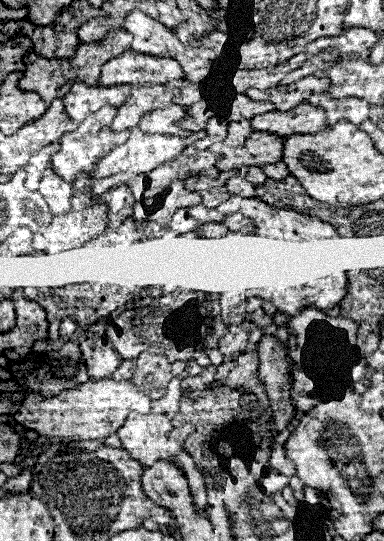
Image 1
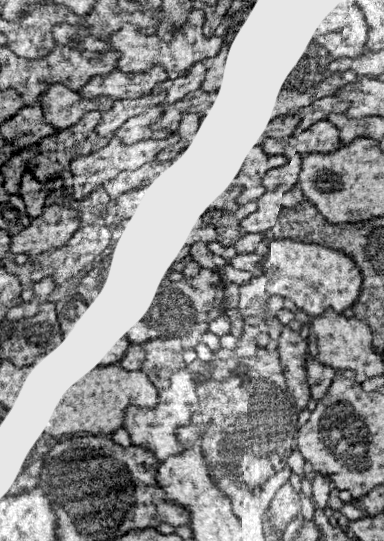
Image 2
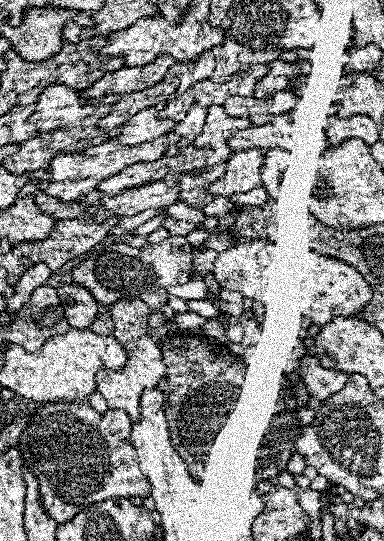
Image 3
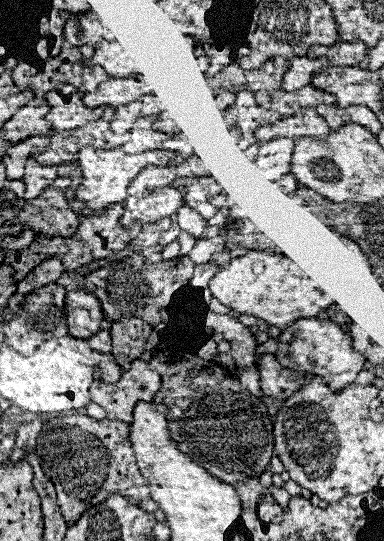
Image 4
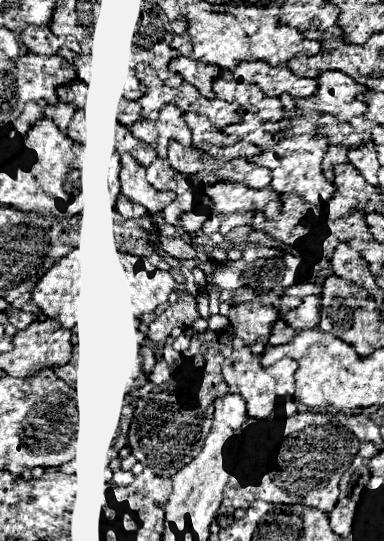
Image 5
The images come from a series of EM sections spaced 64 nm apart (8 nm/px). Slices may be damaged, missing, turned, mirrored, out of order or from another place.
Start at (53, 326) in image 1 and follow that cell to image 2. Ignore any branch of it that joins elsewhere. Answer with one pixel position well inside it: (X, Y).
(87, 243)

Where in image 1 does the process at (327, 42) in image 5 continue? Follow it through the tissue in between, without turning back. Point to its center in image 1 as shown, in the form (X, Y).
(52, 79)

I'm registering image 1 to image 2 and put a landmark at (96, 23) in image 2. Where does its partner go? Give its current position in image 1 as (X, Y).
(108, 8)

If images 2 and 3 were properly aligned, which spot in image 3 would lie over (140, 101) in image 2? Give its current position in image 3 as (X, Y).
(152, 95)

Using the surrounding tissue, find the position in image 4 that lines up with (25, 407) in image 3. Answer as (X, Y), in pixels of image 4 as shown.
(29, 419)

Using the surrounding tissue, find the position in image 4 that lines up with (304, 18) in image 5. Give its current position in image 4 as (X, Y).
(89, 30)

